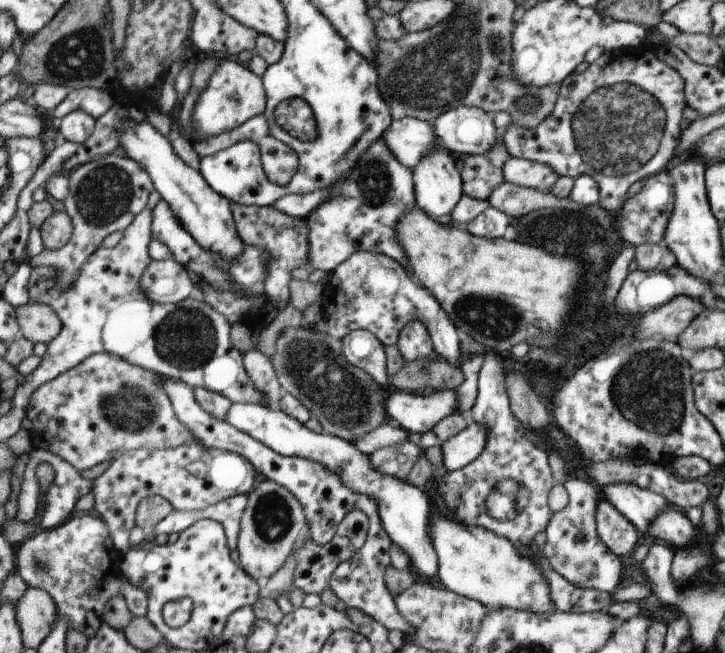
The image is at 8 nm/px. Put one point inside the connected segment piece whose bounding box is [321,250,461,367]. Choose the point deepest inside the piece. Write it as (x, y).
(367, 291)

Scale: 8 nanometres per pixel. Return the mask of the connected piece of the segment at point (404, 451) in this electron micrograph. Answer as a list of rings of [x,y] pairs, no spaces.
[[[406,440],[401,444],[377,449],[369,456],[372,464],[379,468],[385,476],[393,476],[405,480],[411,466],[422,454],[420,446]]]

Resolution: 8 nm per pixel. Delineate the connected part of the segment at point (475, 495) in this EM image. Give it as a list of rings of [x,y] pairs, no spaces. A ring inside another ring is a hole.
[[[485,350],[483,364],[478,372],[476,384],[477,394],[473,406],[470,408],[473,424],[483,426],[487,432],[484,450],[467,466],[443,474],[437,484],[437,495],[440,504],[453,520],[469,526],[481,526],[497,533],[497,536],[507,538],[513,545],[523,550],[533,546],[533,536],[543,532],[552,518],[552,509],[548,504],[551,492],[551,472],[549,472],[549,456],[537,445],[531,444],[525,438],[524,428],[511,411],[511,401],[508,399],[508,389],[505,384],[505,369],[503,358],[490,350]],[[512,479],[530,491],[528,503],[521,513],[513,520],[497,522],[487,514],[484,502],[487,493],[497,482]]]

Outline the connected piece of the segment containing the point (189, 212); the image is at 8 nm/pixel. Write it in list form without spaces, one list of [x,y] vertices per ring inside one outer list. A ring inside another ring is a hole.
[[[132,117],[125,120],[121,147],[124,154],[137,161],[151,175],[153,188],[161,200],[167,204],[173,216],[203,250],[213,251],[213,254],[219,254],[225,260],[240,258],[239,254],[241,254],[245,244],[237,234],[229,210],[230,200],[219,196],[217,192],[213,192],[198,170],[193,170],[187,164],[183,164],[181,157],[176,155],[170,142],[156,131],[147,120],[143,120],[141,124],[135,122]]]

